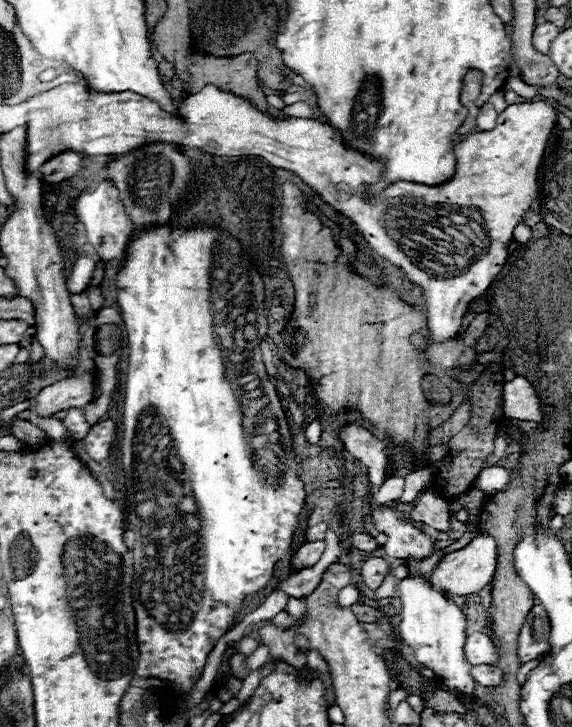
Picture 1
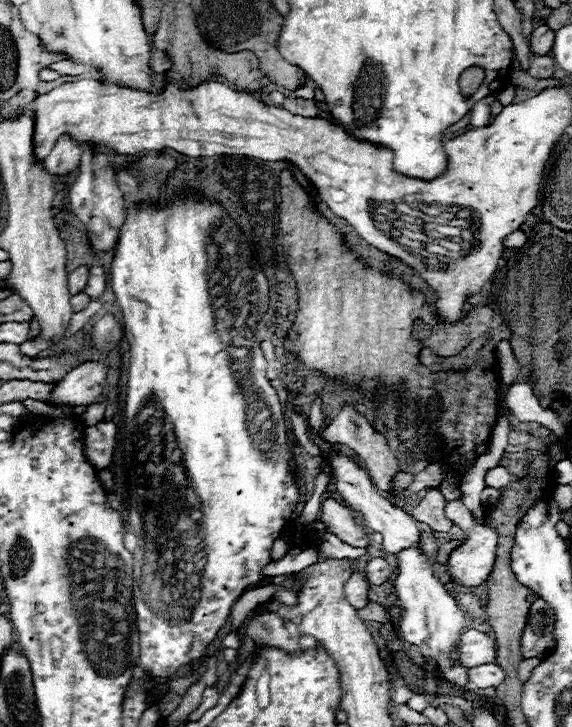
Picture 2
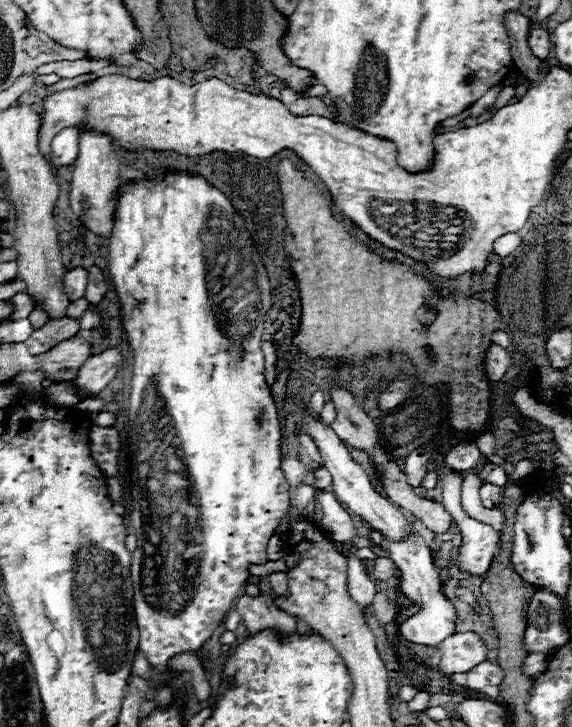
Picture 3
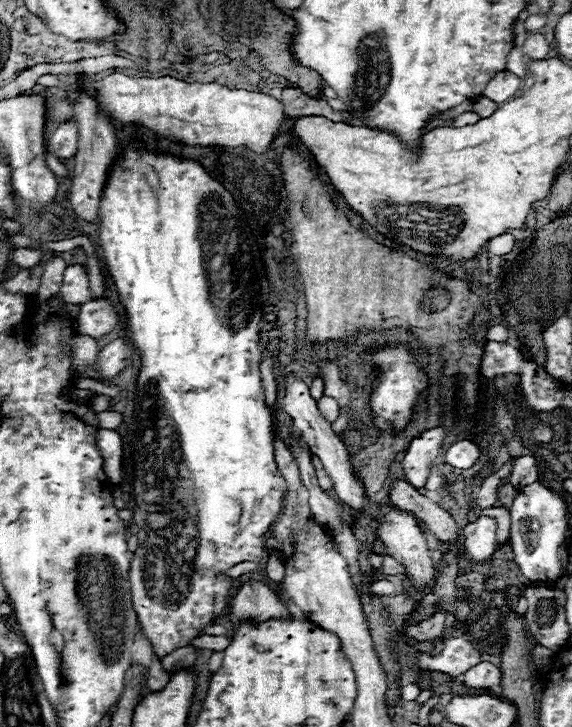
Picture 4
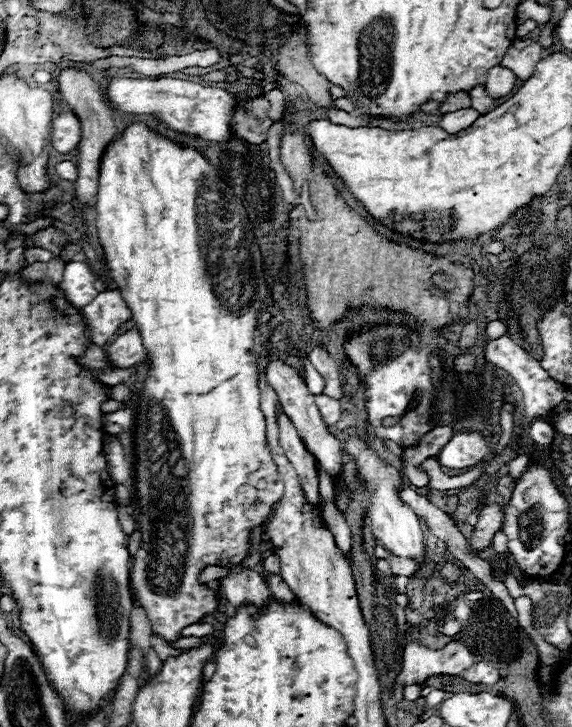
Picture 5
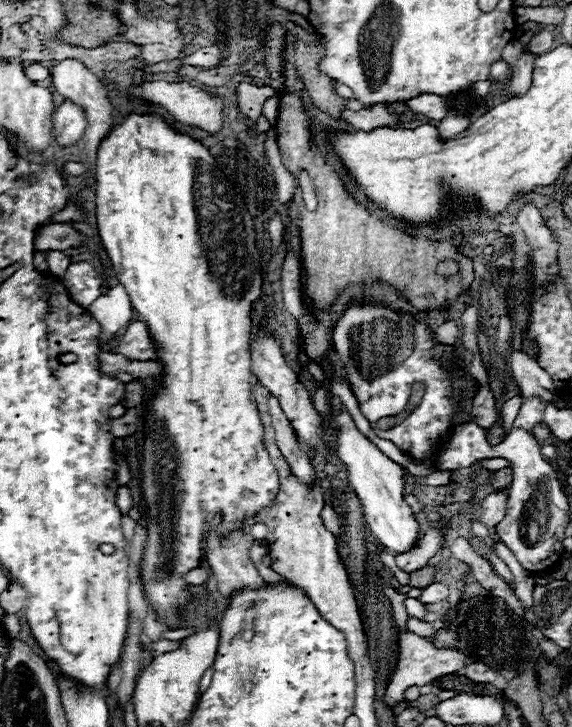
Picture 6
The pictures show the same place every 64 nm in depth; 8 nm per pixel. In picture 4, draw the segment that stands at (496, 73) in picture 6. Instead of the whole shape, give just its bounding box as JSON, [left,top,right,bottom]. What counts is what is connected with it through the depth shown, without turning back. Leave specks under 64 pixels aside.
[484,70,522,102]

